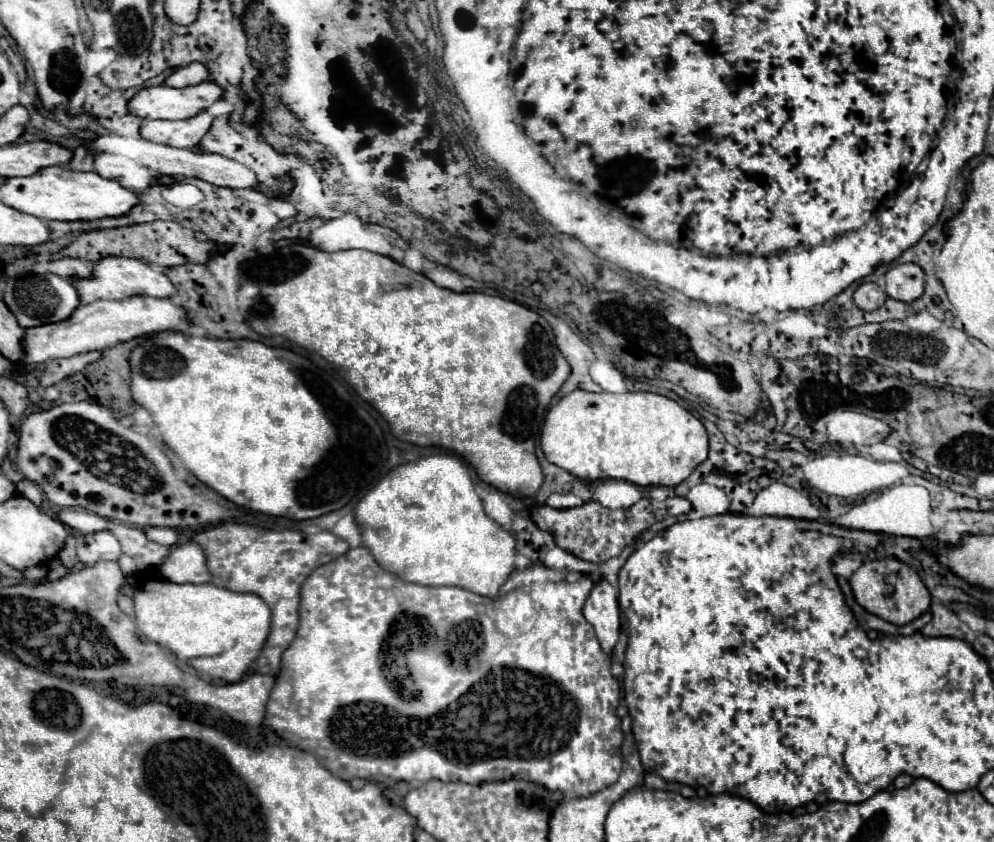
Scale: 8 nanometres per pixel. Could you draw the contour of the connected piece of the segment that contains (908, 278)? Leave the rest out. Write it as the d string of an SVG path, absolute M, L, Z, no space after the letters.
M897 264L885 274L885 290L893 300L913 302L925 290L925 272L917 264Z

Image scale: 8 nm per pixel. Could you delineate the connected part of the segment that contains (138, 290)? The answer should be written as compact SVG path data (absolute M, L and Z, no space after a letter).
M109 256L109 258L103 258L101 262L97 262L93 268L93 276L85 278L85 280L75 280L75 288L77 288L83 304L89 304L99 298L123 300L123 298L131 298L137 294L153 296L153 298L169 298L175 294L175 286L163 272L153 270L149 264L145 264L141 260L117 258L117 256Z

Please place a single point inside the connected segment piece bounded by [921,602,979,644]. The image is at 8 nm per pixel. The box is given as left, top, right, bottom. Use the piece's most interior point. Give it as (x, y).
(945, 623)

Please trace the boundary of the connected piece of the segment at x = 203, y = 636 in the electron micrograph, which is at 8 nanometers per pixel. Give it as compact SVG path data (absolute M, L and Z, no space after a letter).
M149 580L135 590L135 614L137 630L151 642L157 642L171 650L171 654L211 678L225 682L239 682L251 664L261 654L261 648L269 634L271 610L257 594L239 594L215 584L173 584L167 580Z

